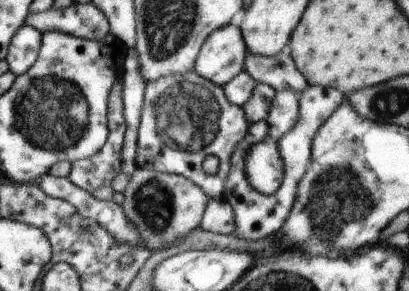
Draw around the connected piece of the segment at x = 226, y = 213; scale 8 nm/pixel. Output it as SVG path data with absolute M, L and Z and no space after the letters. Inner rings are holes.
M209 199L207 207L203 211L199 229L205 229L209 233L217 235L231 235L235 231L235 217L233 217L233 207L223 199Z

